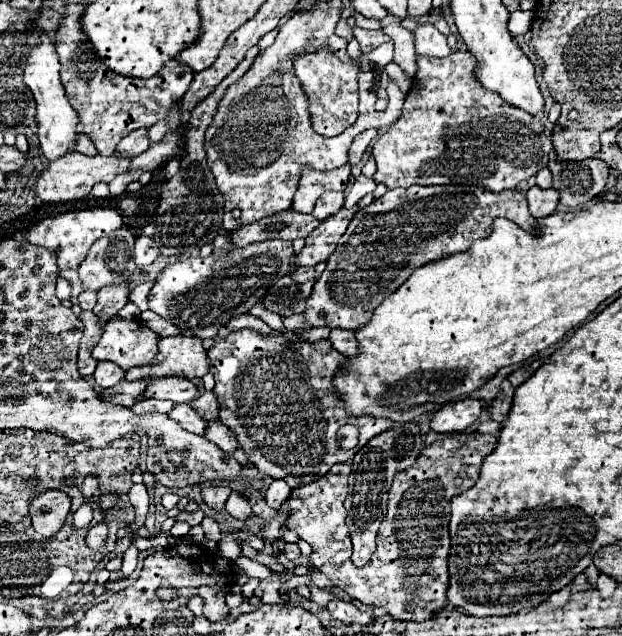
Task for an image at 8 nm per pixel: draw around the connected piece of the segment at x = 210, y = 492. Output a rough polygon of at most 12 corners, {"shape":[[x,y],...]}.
{"shape":[[225,486],[203,488],[203,502],[223,510],[231,494]]}

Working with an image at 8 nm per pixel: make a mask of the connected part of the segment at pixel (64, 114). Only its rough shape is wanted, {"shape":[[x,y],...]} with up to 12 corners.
{"shape":[[41,34],[23,82],[37,102],[47,160],[71,152],[77,112],[61,80],[55,44]]}

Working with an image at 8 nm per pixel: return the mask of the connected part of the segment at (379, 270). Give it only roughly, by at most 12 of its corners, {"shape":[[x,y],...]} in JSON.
{"shape":[[481,186],[387,190],[357,210],[307,300],[359,330],[417,270],[527,198]]}

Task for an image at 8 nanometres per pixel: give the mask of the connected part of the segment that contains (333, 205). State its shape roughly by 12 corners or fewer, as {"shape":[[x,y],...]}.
{"shape":[[327,190],[319,196],[313,216],[327,220],[343,206],[343,192]]}

